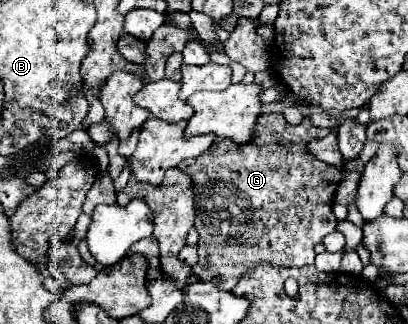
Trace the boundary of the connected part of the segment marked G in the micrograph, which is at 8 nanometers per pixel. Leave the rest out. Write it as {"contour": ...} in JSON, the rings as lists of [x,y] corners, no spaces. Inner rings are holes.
{"contour":[[[279,112],[261,114],[253,138],[247,144],[217,140],[217,144],[205,154],[179,164],[179,168],[191,176],[195,186],[195,228],[201,238],[197,244],[199,262],[197,268],[191,268],[191,274],[199,278],[199,282],[215,282],[221,290],[231,290],[239,282],[241,274],[251,270],[257,262],[273,262],[275,266],[285,268],[313,264],[315,244],[323,242],[337,224],[333,214],[333,196],[341,182],[341,172],[335,166],[317,160],[307,148],[311,140],[325,138],[327,134],[331,134],[331,130],[315,128],[307,118],[293,126]],[[225,238],[231,238],[231,248],[227,252]]]}

